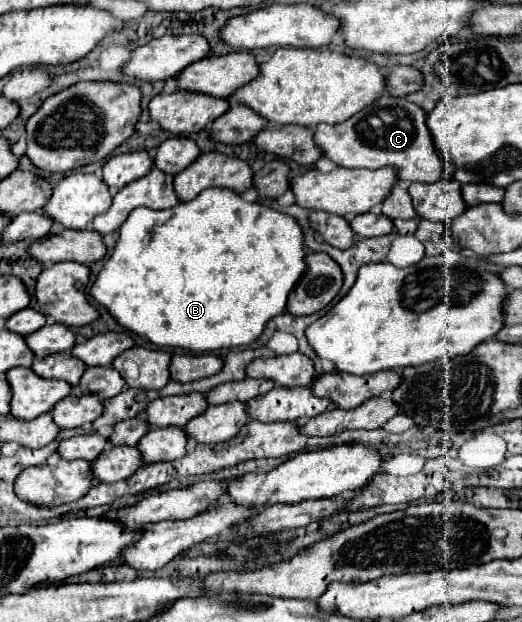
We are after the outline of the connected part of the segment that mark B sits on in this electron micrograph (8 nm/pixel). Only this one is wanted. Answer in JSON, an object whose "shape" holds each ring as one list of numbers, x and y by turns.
{"shape":[[207,188,191,202,179,202,177,206,169,210,149,210,149,208,137,208,129,214,125,224,119,230,119,240,115,244,115,250,111,258,105,262,101,272,97,274,97,280,91,286,91,296,109,310,109,314,115,318,117,324,123,328,135,332,137,336,147,338,155,346,165,348,183,348,189,352,215,352,221,348,237,348,237,346,249,346,253,340,257,340,263,332,263,326,273,316,281,314,287,306,287,298,295,282,305,270,305,252,303,252,303,230,297,226,295,218,281,214,277,210,271,210,261,204,249,204,241,200,239,194,233,194,225,188]]}

